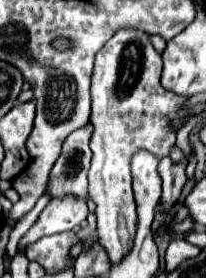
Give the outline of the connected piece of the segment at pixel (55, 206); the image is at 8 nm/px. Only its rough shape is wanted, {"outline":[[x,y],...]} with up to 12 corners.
{"outline":[[73,197],[49,201],[17,245],[71,231],[87,217],[87,203]]}

